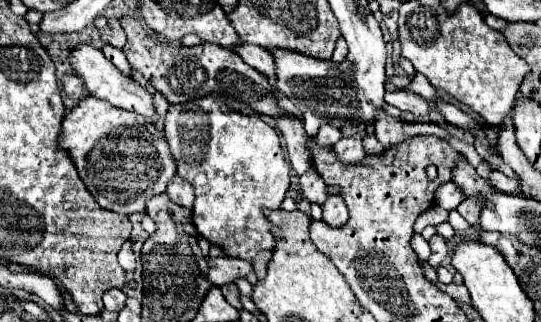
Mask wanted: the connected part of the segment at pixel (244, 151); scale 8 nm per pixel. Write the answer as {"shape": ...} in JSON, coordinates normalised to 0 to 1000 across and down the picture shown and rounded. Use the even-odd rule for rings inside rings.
{"shape":[[[373,301],[348,320],[314,326],[303,382],[303,419],[329,512],[329,543],[340,550],[362,593],[355,643],[355,693],[362,717],[388,755],[410,767],[425,798],[466,804],[481,780],[503,780],[521,717],[503,699],[488,649],[518,649],[536,587],[536,512],[518,457],[514,413],[481,363],[455,363],[425,339],[407,301]]]}

